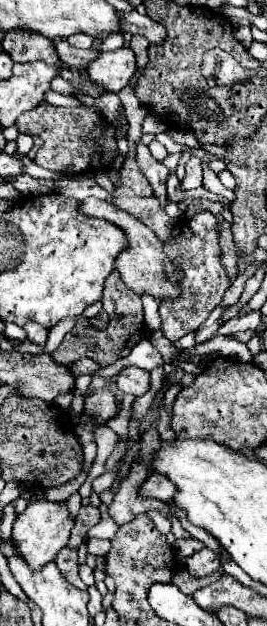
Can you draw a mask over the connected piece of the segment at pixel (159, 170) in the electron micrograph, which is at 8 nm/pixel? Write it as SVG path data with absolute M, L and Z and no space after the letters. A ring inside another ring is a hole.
M145 144L137 146L137 164L139 169L147 178L151 188L153 188L154 195L159 200L161 206L165 208L169 201L167 199L167 178L171 174L171 170L153 158L149 148Z

